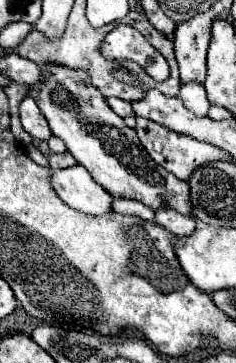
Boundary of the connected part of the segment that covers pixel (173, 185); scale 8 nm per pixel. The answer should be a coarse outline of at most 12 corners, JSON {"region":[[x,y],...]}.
{"region":[[47,67],[29,95],[115,197],[189,215],[187,181],[149,159],[87,75]]}

